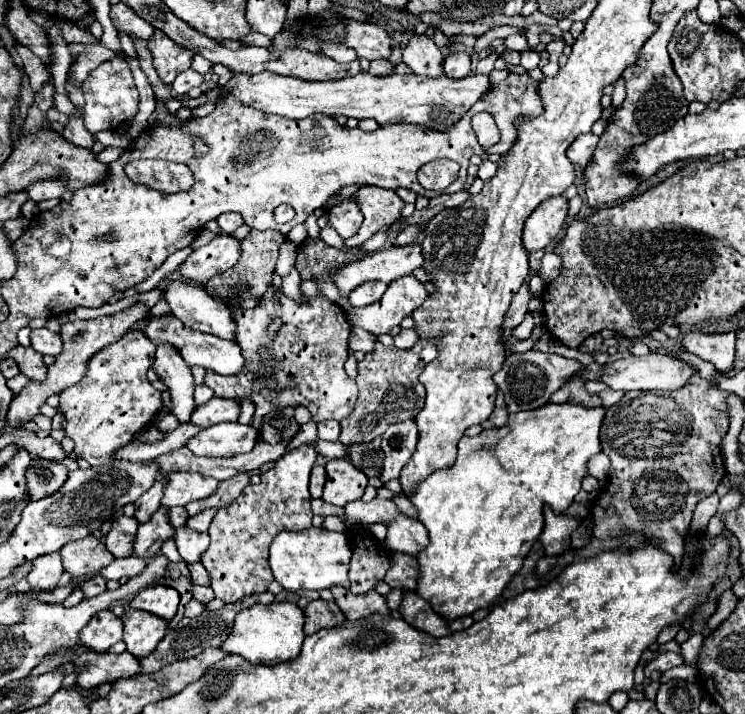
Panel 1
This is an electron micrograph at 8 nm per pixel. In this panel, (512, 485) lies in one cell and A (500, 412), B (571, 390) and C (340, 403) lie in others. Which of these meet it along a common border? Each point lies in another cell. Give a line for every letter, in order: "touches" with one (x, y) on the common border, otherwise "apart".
A: touches (504, 423)
B: touches (575, 403)
C: apart

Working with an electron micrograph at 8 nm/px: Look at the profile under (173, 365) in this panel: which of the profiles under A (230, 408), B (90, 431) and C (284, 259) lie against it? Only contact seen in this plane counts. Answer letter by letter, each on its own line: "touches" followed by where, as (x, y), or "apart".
A: touches (192, 413)
B: touches (154, 355)
C: apart

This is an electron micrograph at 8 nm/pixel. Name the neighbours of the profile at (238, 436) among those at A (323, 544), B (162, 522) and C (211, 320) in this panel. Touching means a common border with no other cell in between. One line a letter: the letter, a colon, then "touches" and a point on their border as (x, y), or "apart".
A: apart
B: apart
C: apart

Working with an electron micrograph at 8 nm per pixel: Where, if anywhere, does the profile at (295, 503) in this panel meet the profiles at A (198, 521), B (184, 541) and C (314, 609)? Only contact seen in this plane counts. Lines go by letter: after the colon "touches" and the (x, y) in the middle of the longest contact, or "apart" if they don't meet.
A: touches (211, 520)
B: touches (208, 545)
C: apart

